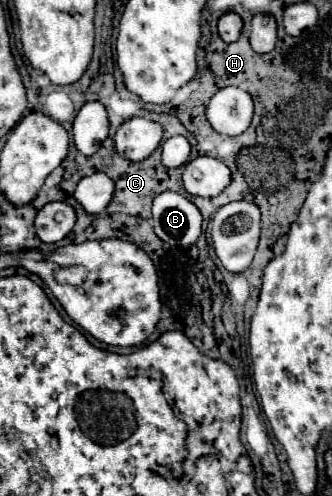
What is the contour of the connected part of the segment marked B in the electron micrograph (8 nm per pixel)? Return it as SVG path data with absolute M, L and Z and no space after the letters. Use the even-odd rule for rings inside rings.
M165 191L153 199L153 229L159 239L173 247L193 245L201 235L203 217L181 193Z

